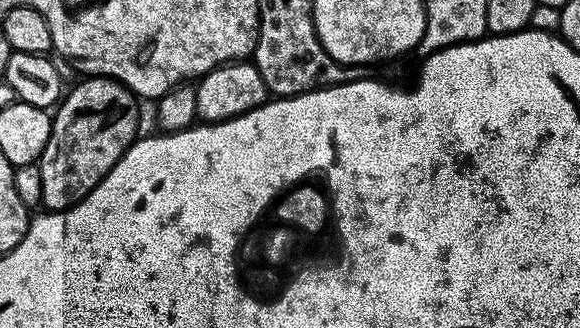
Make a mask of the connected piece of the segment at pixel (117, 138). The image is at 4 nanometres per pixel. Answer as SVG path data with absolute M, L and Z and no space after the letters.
M86 77L81 81L83 83L76 84L71 91L69 88L57 104L48 145L37 162L41 206L46 211L66 211L73 203L88 197L139 134L138 107L130 90L105 77Z

